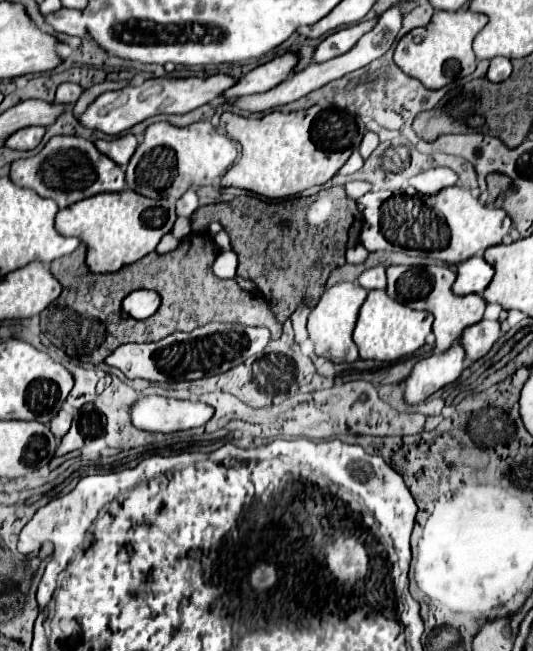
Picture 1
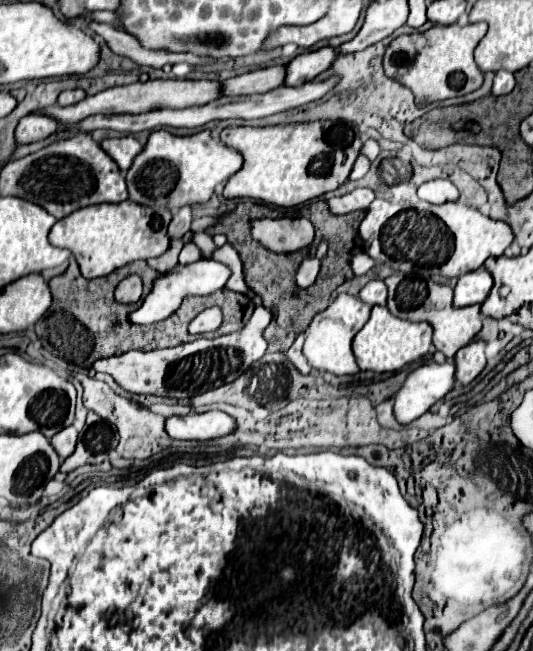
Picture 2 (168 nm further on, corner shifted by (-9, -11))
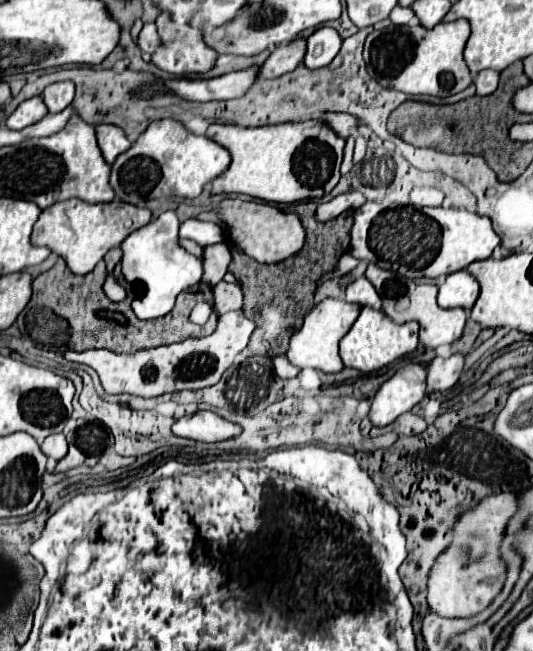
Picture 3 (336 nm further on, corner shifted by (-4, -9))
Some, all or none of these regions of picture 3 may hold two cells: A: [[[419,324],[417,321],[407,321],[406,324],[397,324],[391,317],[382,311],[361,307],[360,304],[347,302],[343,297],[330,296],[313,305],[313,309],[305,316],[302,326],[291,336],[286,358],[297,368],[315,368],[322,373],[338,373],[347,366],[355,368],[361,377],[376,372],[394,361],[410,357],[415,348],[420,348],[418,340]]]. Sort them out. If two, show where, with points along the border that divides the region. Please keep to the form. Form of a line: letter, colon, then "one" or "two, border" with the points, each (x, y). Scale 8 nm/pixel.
A: two, border (362, 307), (349, 329), (339, 340), (338, 355), (344, 365)

